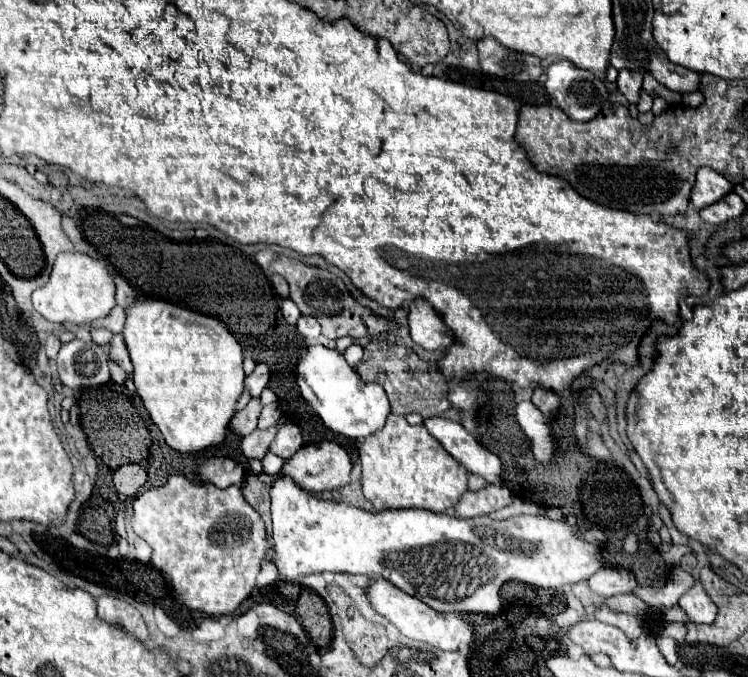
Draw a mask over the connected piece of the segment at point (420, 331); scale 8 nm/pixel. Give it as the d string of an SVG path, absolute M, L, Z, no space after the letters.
M421 300L419 304L411 304L409 308L409 328L411 328L411 338L425 350L439 350L445 352L453 336L445 322L435 314L433 306L427 300Z

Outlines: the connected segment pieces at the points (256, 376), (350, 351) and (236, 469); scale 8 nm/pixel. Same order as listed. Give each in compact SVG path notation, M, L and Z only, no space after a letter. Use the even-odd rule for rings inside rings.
M261 362L255 366L255 370L249 376L245 376L245 390L251 394L251 398L259 398L267 382L269 382L269 368L267 364Z
M353 344L353 346L349 346L349 348L343 352L343 356L345 356L345 360L355 368L355 366L361 362L361 358L363 358L363 348L361 348L359 344Z
M213 456L199 466L199 476L203 482L211 482L217 488L227 488L233 484L241 486L247 480L249 472L241 464L233 462L231 458Z

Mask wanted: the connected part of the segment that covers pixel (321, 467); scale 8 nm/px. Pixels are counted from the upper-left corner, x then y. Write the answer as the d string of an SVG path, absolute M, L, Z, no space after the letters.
M319 442L303 446L289 458L281 470L307 492L323 492L347 486L351 482L351 458L337 442Z

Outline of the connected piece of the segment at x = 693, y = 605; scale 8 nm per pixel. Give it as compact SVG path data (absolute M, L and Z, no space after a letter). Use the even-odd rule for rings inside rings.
M696 580L693 588L679 600L679 606L689 616L689 620L695 622L695 624L713 624L718 612L717 606L705 594L705 590L703 590L699 580Z

